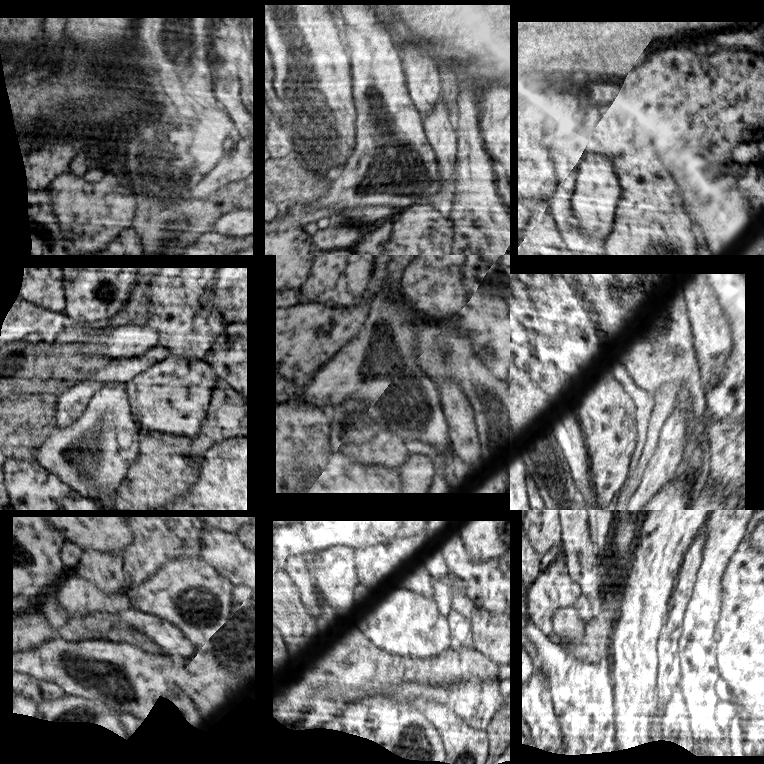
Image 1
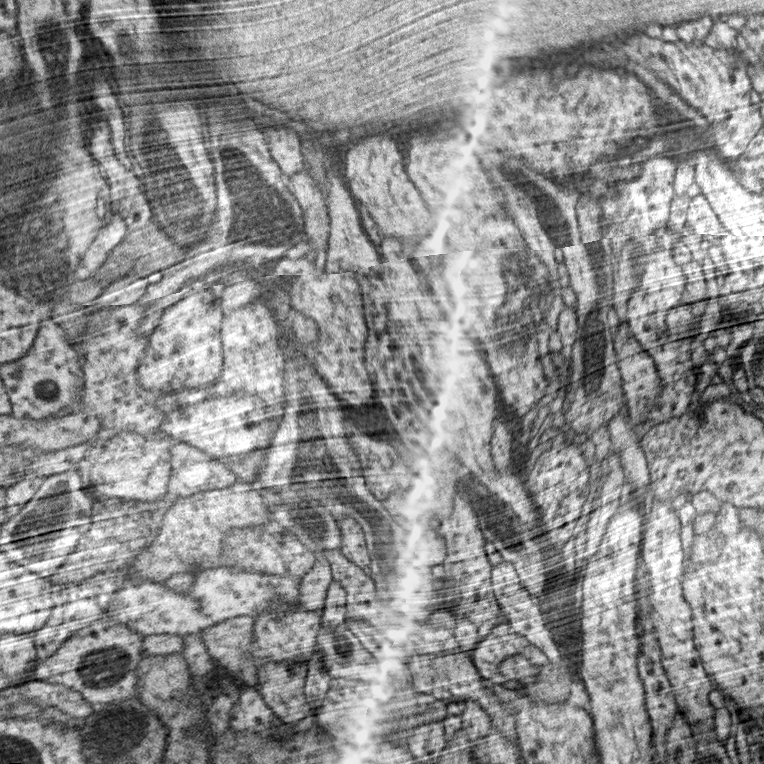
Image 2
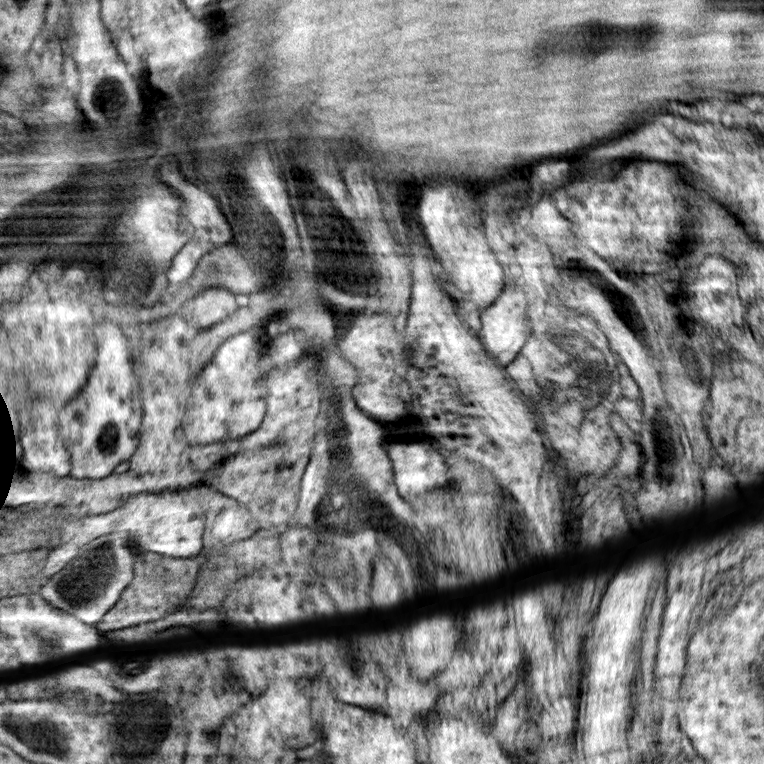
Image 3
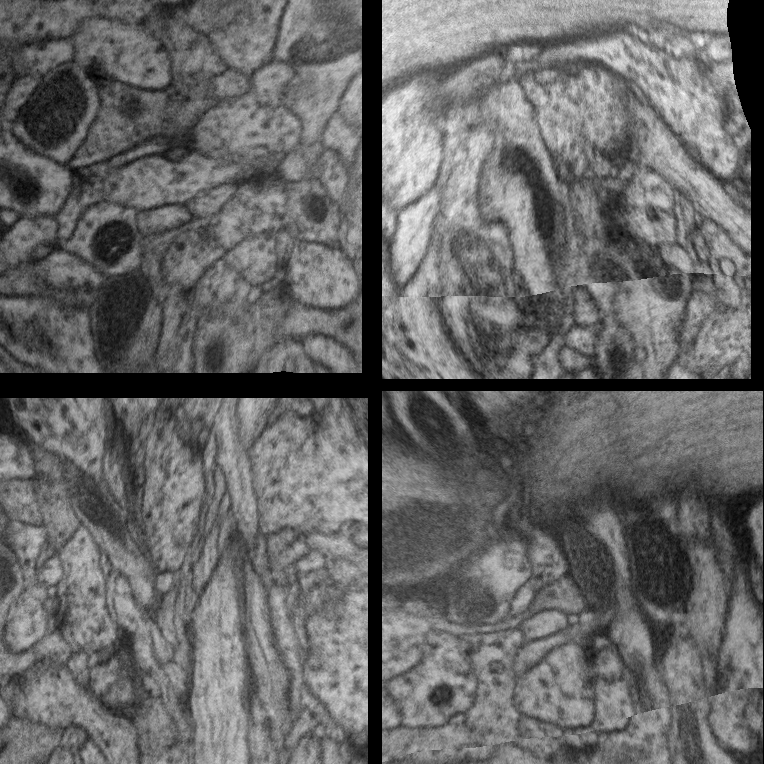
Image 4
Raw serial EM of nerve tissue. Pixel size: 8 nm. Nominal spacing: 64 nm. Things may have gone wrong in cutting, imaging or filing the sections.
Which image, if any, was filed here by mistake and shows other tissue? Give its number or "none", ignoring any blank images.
none

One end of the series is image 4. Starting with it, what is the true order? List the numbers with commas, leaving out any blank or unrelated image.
4, 3, 2, 1

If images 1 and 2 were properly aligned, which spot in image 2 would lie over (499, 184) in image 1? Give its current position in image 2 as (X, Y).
(373, 228)

